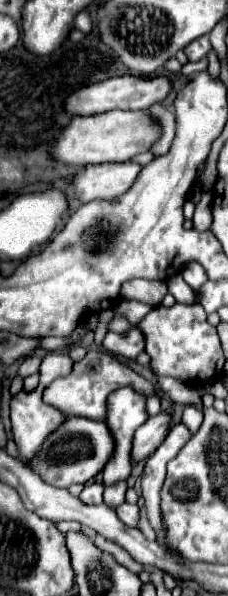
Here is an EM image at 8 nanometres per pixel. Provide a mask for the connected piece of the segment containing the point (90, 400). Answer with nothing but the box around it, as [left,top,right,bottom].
[43,350,157,420]

